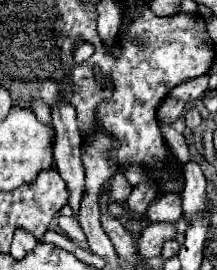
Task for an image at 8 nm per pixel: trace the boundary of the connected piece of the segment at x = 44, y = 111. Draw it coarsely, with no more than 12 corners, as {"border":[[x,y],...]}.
{"border":[[36,100],[32,112],[36,118],[52,128],[50,108],[41,100]]}

